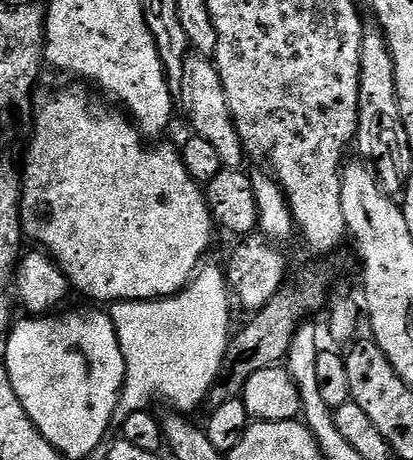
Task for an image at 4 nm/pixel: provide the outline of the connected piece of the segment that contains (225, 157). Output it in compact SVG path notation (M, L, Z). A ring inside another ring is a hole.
M194 55L187 60L181 94L186 95L186 105L190 108L190 121L194 124L193 132L208 139L220 155L220 163L228 169L241 170L248 160L246 146L236 131L234 116L228 105L228 95L224 95L224 83L218 74L218 66L213 60L201 55Z

